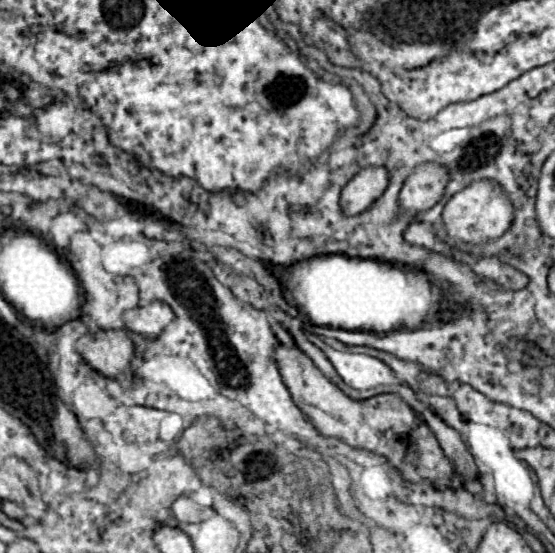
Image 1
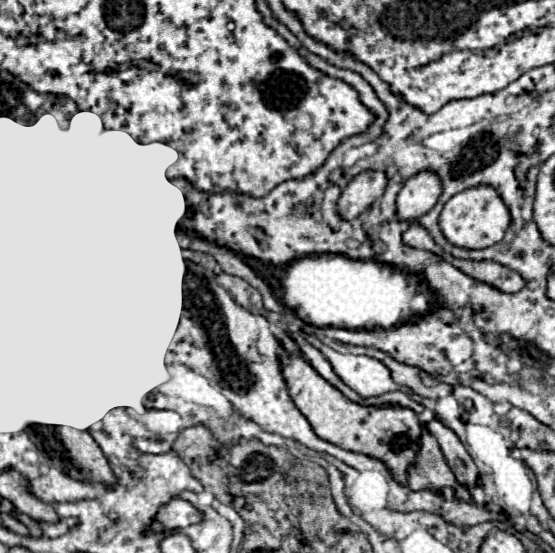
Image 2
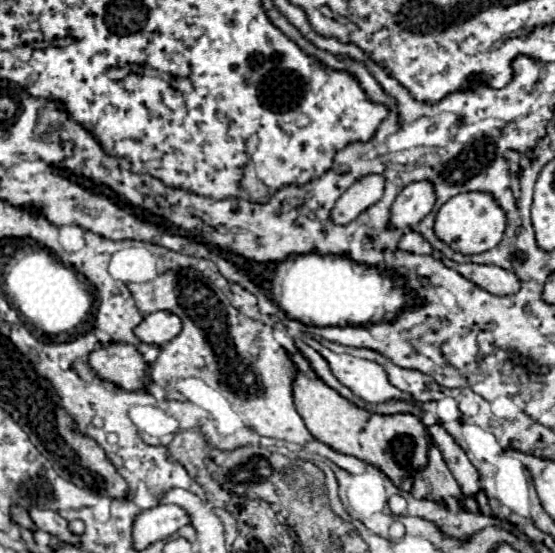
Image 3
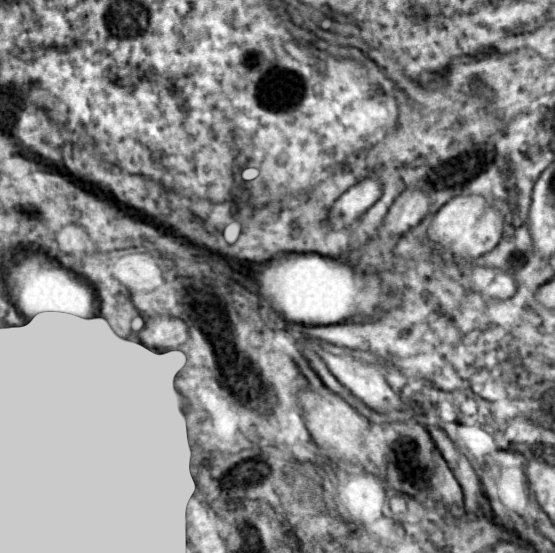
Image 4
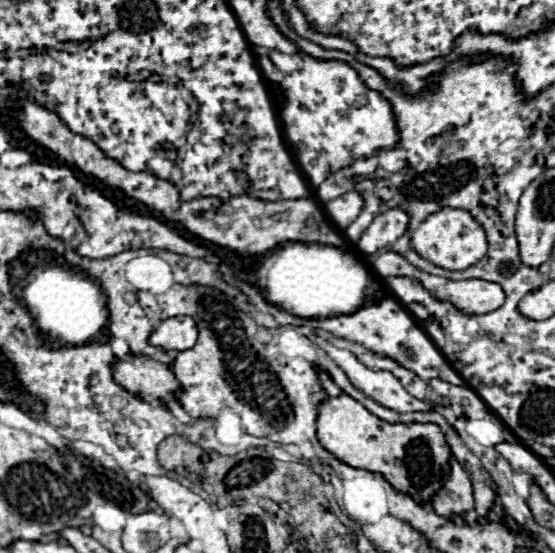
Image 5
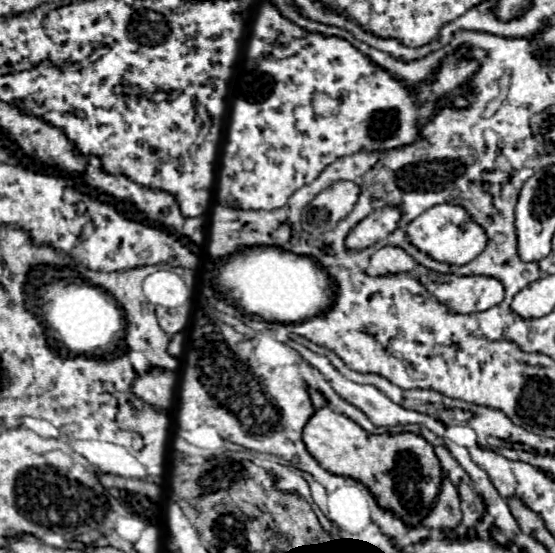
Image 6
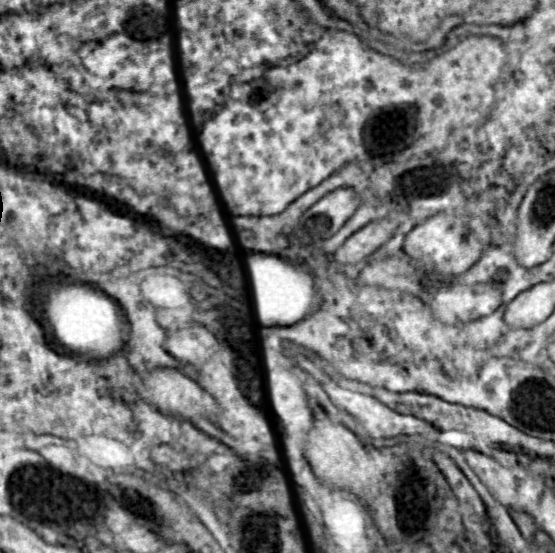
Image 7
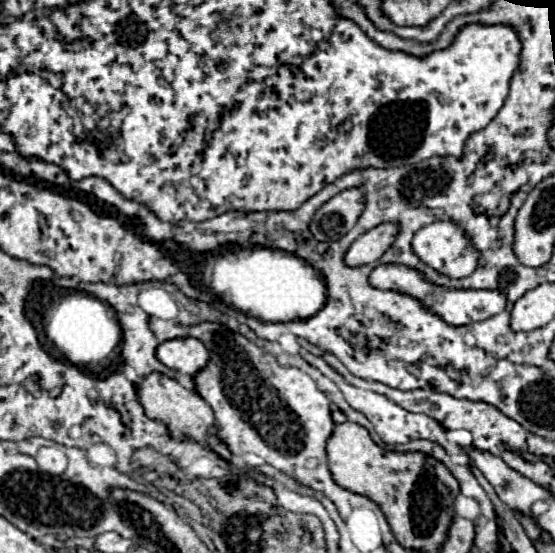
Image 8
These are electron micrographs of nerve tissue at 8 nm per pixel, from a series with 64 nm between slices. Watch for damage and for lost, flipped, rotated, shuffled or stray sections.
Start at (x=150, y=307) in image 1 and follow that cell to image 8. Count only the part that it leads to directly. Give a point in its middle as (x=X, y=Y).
(x=189, y=356)

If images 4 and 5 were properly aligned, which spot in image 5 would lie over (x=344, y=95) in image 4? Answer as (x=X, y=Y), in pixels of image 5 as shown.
(x=328, y=106)

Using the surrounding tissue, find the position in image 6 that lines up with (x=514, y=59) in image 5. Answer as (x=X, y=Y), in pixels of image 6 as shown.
(x=509, y=54)

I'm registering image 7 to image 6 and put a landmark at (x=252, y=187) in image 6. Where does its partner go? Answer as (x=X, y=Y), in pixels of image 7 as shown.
(x=253, y=193)

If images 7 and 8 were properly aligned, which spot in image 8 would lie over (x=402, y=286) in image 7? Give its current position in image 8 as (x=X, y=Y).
(x=413, y=284)

